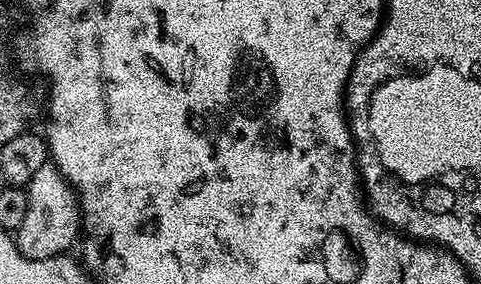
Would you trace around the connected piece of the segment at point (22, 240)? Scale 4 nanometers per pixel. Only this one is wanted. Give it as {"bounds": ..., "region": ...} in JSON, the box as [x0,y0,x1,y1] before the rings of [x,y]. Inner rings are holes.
{"bounds":[16,162,80,258],"region":[[[47,162],[32,174],[29,184],[25,185],[28,210],[24,210],[24,222],[20,222],[16,233],[16,243],[20,251],[28,258],[50,258],[60,256],[71,251],[80,236],[80,205],[78,194],[73,186],[62,176],[62,171],[52,162]]]}

